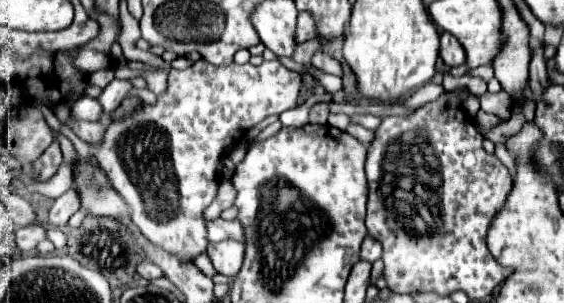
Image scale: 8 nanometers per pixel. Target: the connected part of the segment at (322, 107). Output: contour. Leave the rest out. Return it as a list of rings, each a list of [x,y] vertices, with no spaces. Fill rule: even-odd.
[[[323,101],[323,103],[313,105],[311,111],[309,111],[309,123],[321,123],[321,125],[325,125],[327,117],[329,117],[329,107],[331,107],[331,101]]]

